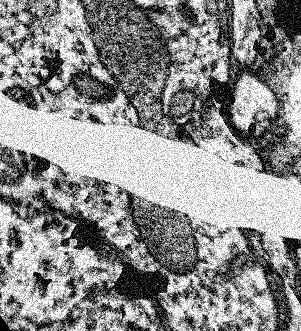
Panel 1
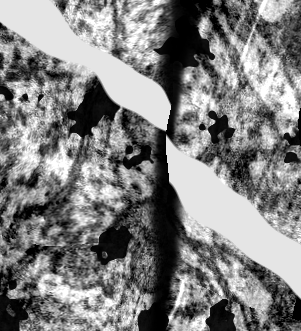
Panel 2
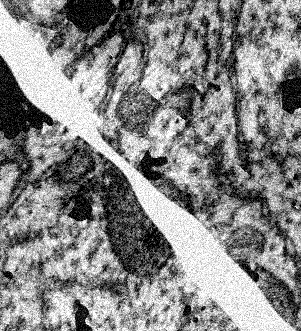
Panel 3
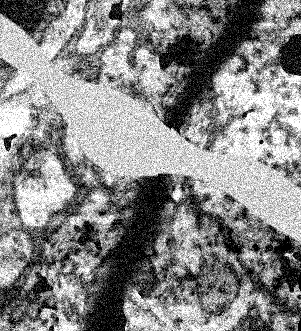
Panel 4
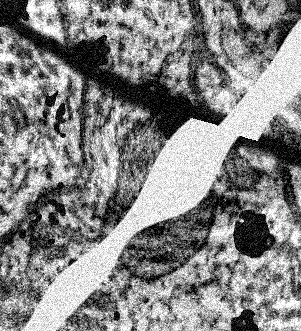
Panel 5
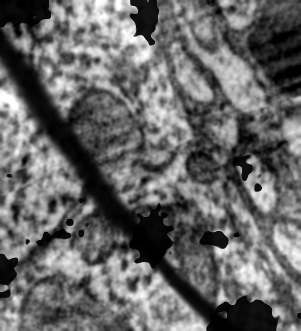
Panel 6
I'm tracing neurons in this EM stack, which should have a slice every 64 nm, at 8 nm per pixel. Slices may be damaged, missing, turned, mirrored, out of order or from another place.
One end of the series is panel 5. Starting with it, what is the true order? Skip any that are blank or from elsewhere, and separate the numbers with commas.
5, 3, 2, 6, 4, 1

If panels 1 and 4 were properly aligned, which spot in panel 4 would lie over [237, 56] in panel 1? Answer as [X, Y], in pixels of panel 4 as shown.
[38, 236]

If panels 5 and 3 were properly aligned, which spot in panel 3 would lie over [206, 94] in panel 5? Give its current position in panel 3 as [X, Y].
[73, 54]

